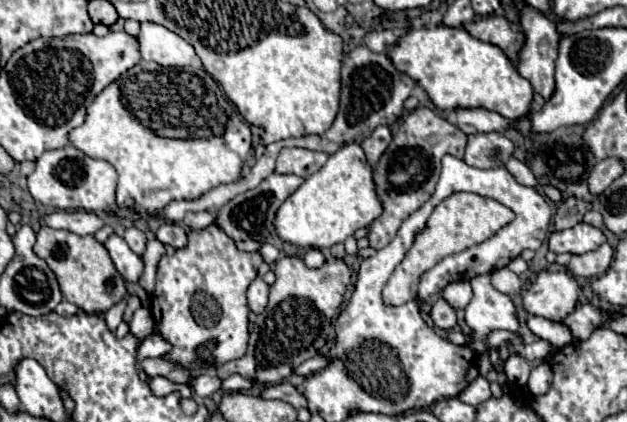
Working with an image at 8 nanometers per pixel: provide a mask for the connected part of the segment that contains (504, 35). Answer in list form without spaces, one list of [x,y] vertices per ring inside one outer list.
[[[480,17],[480,19],[466,23],[464,29],[480,41],[498,45],[516,63],[518,51],[524,45],[524,35],[516,29],[512,33],[512,27],[504,17]]]

